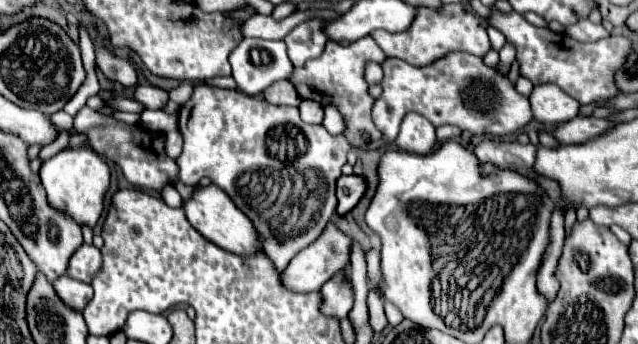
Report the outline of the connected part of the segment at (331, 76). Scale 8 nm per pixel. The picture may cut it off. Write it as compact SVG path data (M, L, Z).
M365 36L363 40L351 42L347 46L329 40L325 46L325 52L319 58L309 60L303 68L295 68L295 72L291 76L291 82L301 98L315 100L319 104L333 102L339 108L339 112L343 114L343 118L347 122L345 136L351 142L351 146L363 146L361 130L367 130L371 134L371 140L387 142L387 138L373 126L373 120L371 120L373 98L367 94L367 84L363 80L365 62L369 62L369 60L373 60L377 64L383 64L383 60L385 60L383 50L375 44L375 40L371 36Z

